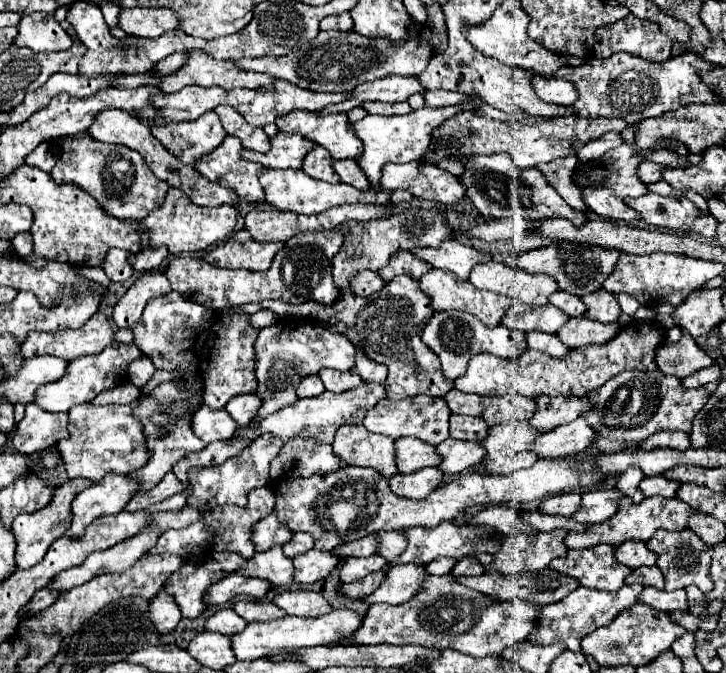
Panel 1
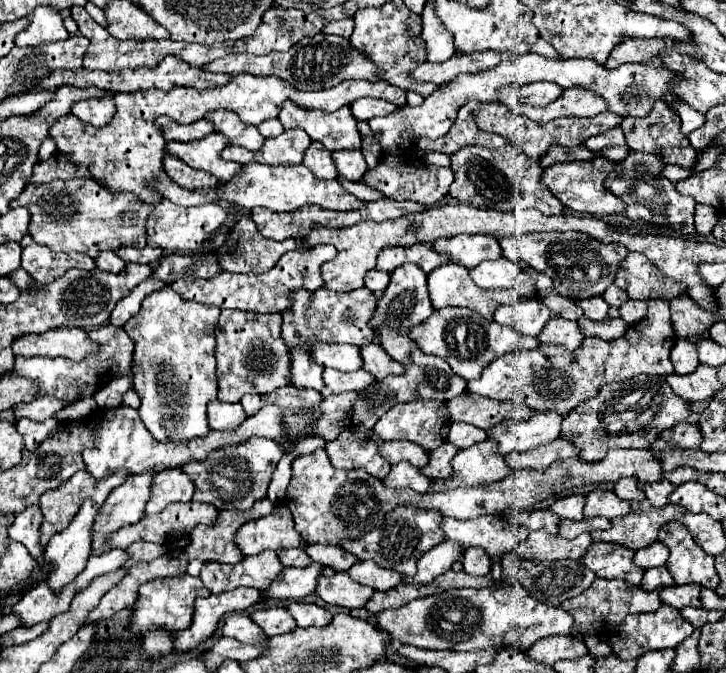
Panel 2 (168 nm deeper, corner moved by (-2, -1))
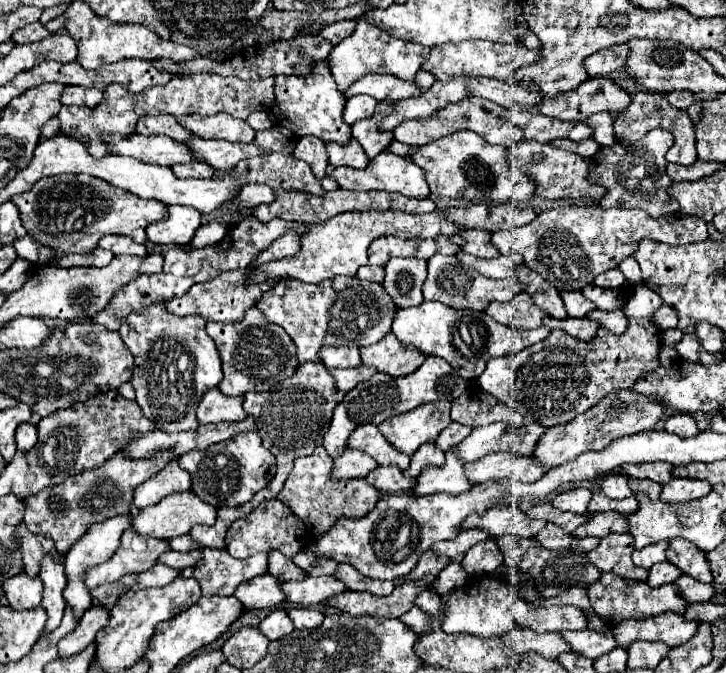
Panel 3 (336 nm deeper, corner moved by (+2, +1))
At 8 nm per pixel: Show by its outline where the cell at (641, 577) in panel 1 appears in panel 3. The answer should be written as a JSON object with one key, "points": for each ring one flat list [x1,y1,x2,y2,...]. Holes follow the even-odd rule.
{"points":[[659,562,655,566,651,566,649,570,649,578,647,578,647,584,657,588,657,586,663,586,663,584,673,584,683,572,673,566,671,562]]}

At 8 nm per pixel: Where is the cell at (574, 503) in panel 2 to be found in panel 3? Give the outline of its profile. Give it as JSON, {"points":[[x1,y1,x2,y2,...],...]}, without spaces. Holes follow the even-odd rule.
{"points":[[573,488,567,492,557,494,551,504,563,512,575,512,575,514,585,514,587,512,587,504,593,496,593,490,589,488]]}

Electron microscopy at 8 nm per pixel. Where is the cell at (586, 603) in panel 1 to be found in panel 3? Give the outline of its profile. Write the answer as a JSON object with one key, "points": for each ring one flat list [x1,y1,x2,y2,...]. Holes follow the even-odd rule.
{"points":[[603,574,601,580,597,580,597,584,591,584,587,588,587,596,591,600,591,606,595,610,595,614,603,620,603,622,623,622,629,618,651,618,651,616,659,616,667,610,677,612,677,614,685,614,687,610,687,602,683,600,683,596,677,590,677,584,667,584,661,588,651,588,647,582,637,582,637,580,627,580,615,574]]}

